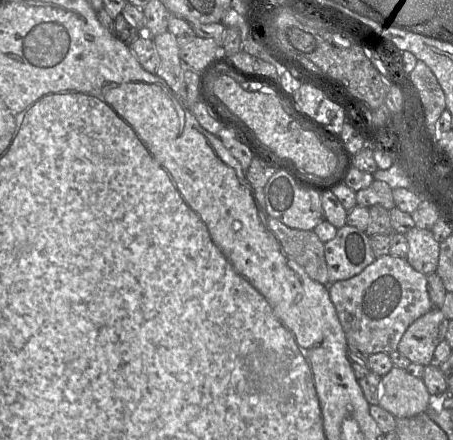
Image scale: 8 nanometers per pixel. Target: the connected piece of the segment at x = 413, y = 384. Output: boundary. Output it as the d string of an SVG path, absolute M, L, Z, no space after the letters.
M393 367L381 379L379 406L395 418L414 417L424 413L434 398L422 380L405 369Z

